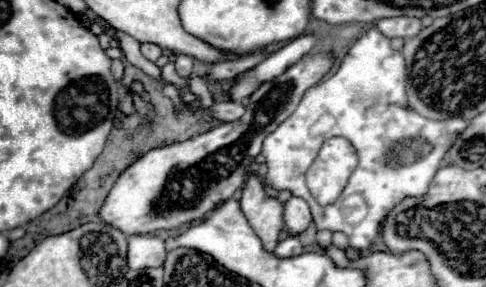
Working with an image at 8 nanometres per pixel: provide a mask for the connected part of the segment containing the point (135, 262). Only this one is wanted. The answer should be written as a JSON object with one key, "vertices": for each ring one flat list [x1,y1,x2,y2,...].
{"vertices":[[130,235,128,237,128,267,146,269,162,267,166,261,164,241,156,235]]}

